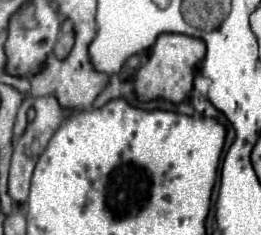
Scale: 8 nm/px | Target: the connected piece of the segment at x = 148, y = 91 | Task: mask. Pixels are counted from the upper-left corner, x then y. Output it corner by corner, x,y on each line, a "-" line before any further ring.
162,34
162,36
158,36
156,44
150,48
148,54
150,54
148,62
142,64
132,76
136,98
142,102
164,98
172,104
180,104
182,100
186,100
188,94
192,92
194,72
198,70
202,58
206,54
204,42
198,38
182,36
182,34

